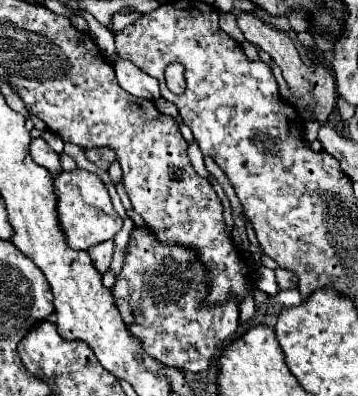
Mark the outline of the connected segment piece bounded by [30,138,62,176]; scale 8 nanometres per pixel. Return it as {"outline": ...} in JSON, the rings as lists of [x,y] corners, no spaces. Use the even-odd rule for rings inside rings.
{"outline":[[[32,138],[30,142],[30,156],[36,164],[44,166],[50,174],[58,176],[62,172],[60,168],[60,160],[58,160],[58,154],[42,140],[42,138]]]}

